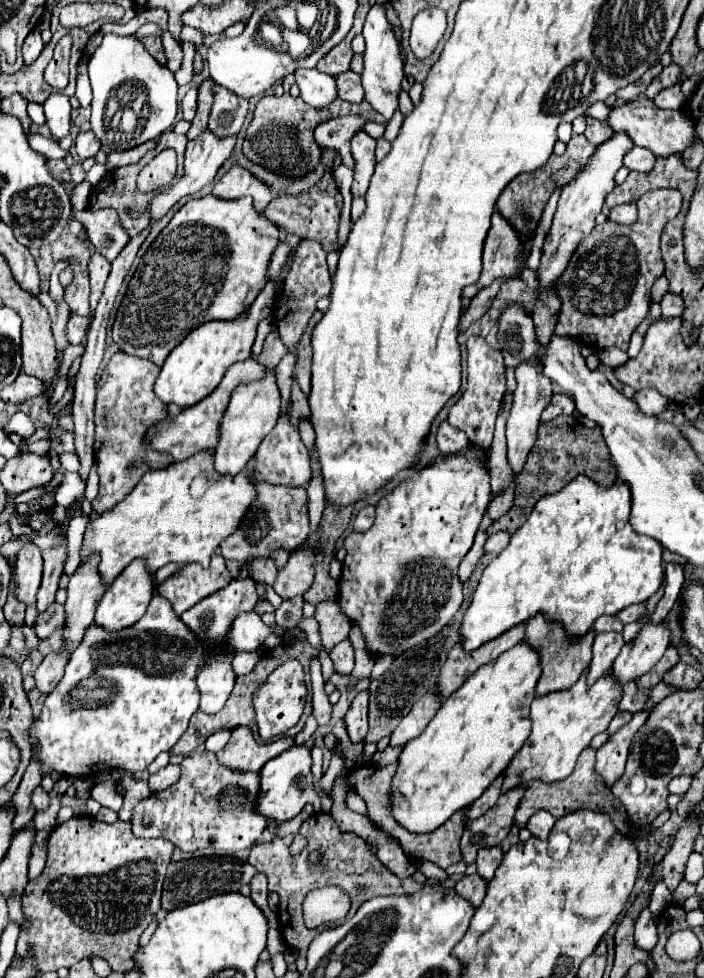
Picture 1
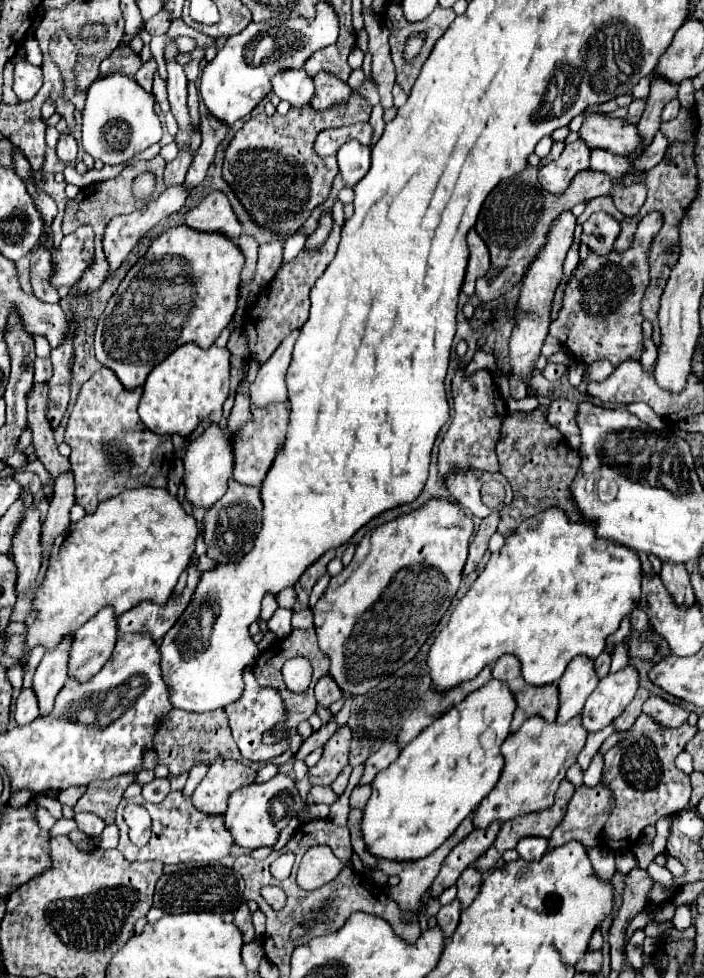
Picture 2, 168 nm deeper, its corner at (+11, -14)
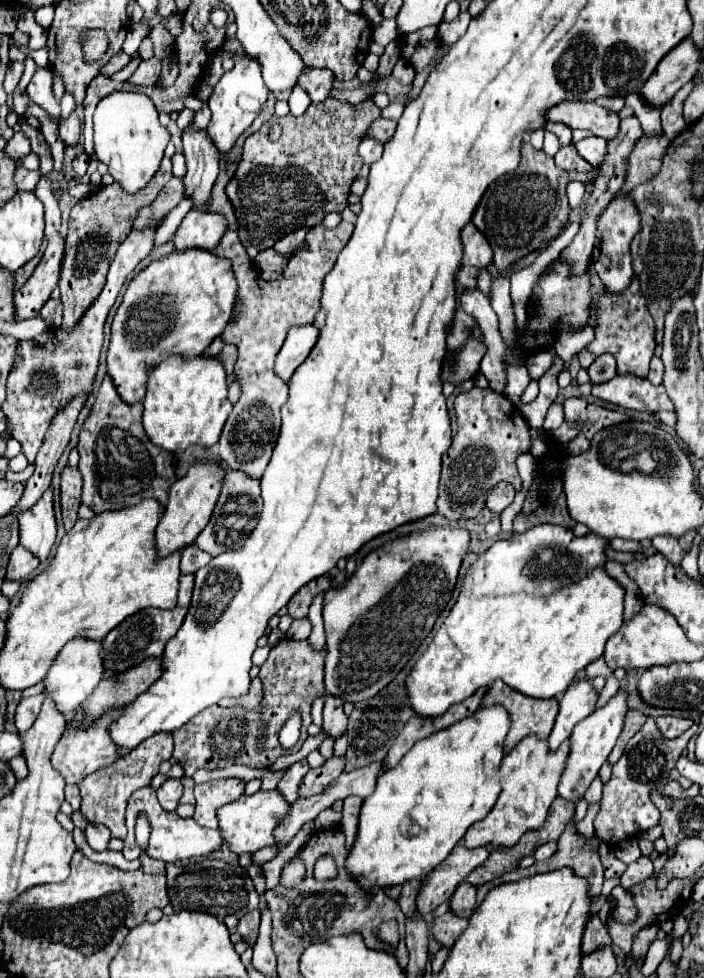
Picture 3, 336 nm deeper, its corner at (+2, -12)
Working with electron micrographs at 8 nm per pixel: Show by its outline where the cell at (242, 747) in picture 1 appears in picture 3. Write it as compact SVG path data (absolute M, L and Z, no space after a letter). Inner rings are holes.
M225 778L225 780L211 780L205 784L195 786L195 820L201 826L217 828L217 810L233 800L237 800L245 792L245 784L239 778Z

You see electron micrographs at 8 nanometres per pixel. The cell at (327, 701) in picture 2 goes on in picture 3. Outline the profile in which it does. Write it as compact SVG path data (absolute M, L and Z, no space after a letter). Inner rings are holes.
M331 694L325 696L325 708L323 708L323 728L327 730L327 736L337 738L347 728L347 716L343 712L343 700L333 698Z

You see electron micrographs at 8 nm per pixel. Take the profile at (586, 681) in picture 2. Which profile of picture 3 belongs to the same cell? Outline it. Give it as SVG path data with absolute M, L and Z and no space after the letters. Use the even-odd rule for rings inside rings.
M579 678L569 690L565 690L561 702L559 702L559 716L555 720L553 732L549 736L549 748L557 750L559 744L571 736L571 730L577 722L581 722L585 716L589 716L599 700L599 692L593 688L591 680Z

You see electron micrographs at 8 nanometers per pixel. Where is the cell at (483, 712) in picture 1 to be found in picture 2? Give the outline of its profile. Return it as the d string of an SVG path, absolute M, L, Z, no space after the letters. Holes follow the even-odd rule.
M490 680L488 686L472 692L472 696L466 696L466 700L462 700L456 708L450 708L444 716L434 720L384 772L376 774L372 780L372 794L362 816L362 838L372 856L392 862L420 860L430 856L448 836L452 836L458 824L478 808L500 778L504 766L500 746L510 734L508 728L512 722L512 708L516 708L516 704L512 704L508 688L504 688L504 684L496 684L496 680Z

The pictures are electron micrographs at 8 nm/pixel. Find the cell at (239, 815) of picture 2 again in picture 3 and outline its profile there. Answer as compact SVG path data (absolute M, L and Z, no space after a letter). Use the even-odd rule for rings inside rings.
M277 788L275 790L259 790L251 796L243 794L239 800L225 804L221 810L217 810L223 838L235 854L257 852L265 846L273 846L273 826L277 826L277 822L281 822L281 818L285 818L285 814L289 814L289 802Z

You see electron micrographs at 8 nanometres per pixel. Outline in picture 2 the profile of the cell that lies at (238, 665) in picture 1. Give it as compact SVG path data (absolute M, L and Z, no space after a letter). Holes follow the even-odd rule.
M250 668L244 670L244 682L246 682L244 696L236 704L230 704L224 710L226 710L233 738L236 740L236 744L238 744L238 750L242 752L242 756L248 758L248 760L264 762L264 760L270 760L270 758L278 756L288 746L286 738L282 738L282 740L278 740L274 744L264 744L262 742L264 732L274 730L274 724L286 720L286 712L284 712L284 704L280 700L280 692L276 692L274 688L262 688L262 686L258 686L258 682L256 682L256 678L254 678L254 674L252 674Z

